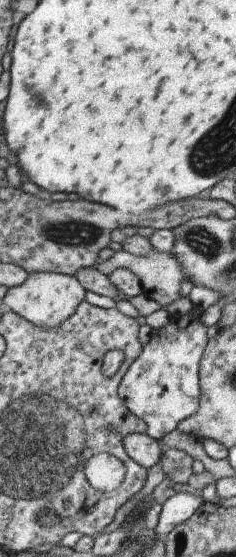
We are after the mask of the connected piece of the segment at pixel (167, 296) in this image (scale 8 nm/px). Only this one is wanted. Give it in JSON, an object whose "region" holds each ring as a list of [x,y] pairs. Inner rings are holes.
{"region":[[[122,249],[114,252],[109,259],[99,261],[94,267],[105,275],[117,268],[127,268],[141,280],[144,295],[161,305],[181,298],[179,288],[185,277],[174,255],[169,252],[151,250],[145,255],[136,256]]]}

